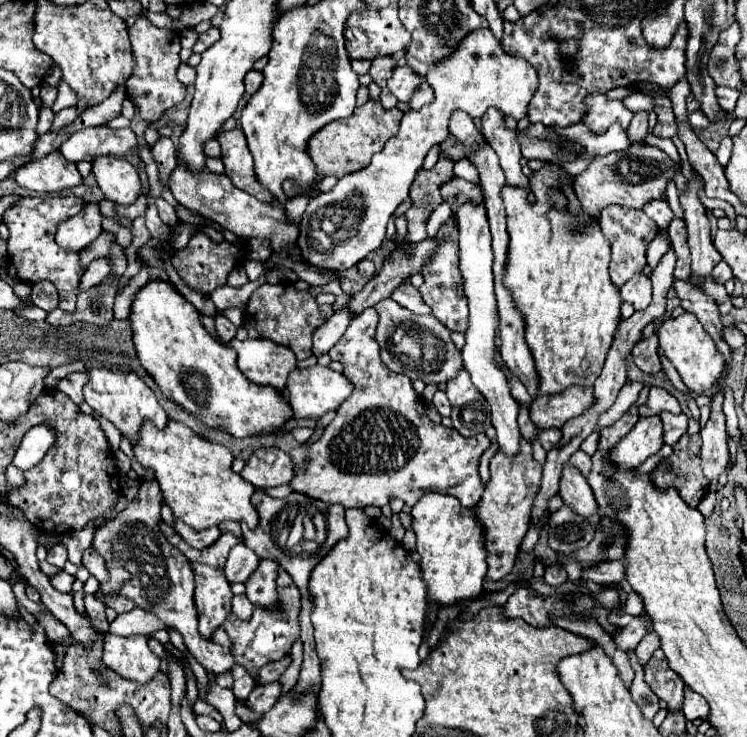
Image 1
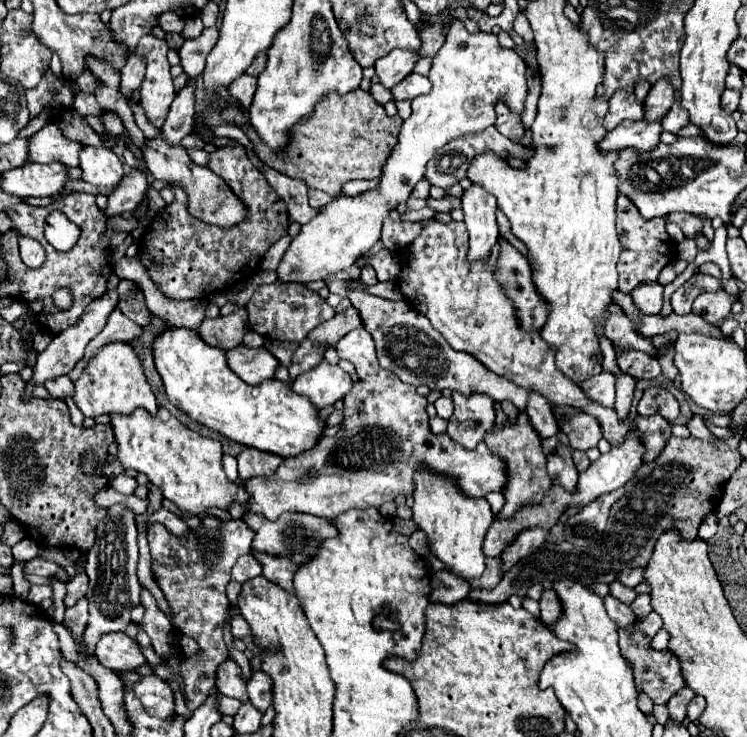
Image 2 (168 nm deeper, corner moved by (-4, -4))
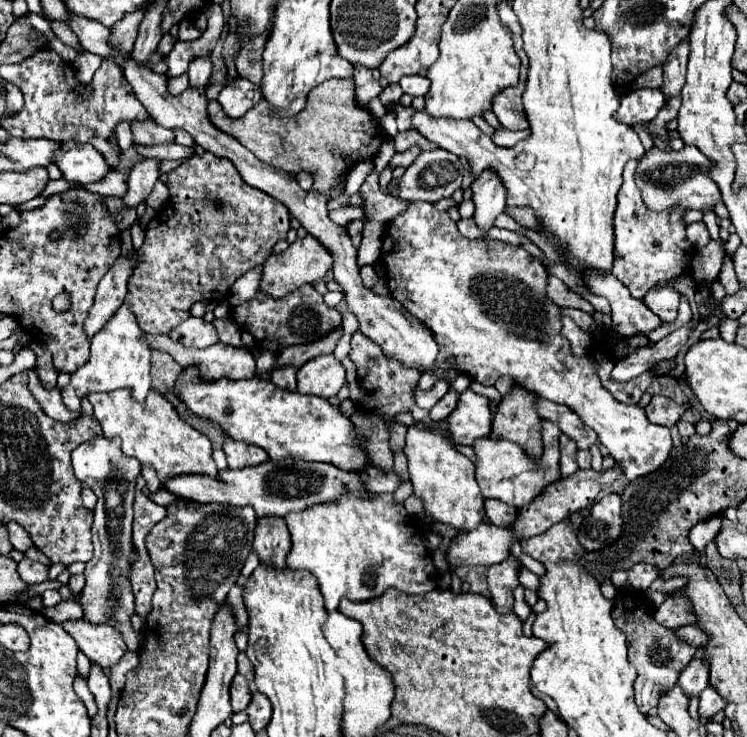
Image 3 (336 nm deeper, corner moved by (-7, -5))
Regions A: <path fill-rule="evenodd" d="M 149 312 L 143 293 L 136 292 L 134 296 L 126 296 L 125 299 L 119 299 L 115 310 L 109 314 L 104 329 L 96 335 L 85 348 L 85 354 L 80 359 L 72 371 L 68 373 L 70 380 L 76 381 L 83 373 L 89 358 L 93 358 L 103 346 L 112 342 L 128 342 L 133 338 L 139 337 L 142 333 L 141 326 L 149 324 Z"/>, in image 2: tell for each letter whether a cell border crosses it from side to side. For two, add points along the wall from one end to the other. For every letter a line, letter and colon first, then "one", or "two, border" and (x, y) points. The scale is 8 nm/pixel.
A: two, border (117, 306), (127, 317), (140, 326)

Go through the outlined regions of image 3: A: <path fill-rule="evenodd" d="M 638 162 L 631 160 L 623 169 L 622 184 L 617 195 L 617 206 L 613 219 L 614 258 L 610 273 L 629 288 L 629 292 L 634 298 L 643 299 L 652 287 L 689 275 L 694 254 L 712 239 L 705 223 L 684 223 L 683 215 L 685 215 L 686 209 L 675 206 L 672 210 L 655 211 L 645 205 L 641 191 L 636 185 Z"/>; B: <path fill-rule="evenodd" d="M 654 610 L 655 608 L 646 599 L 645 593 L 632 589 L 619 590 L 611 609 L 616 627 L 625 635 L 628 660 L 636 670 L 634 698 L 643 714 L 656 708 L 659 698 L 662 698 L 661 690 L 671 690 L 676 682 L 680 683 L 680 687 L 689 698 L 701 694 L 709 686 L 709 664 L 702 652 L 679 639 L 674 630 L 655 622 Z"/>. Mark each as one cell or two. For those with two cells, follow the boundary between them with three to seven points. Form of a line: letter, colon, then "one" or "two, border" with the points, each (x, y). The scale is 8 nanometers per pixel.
A: two, border (688, 224), (685, 227), (685, 236), (695, 251)
B: two, border (698, 650), (694, 657), (680, 671), (677, 678), (678, 681)

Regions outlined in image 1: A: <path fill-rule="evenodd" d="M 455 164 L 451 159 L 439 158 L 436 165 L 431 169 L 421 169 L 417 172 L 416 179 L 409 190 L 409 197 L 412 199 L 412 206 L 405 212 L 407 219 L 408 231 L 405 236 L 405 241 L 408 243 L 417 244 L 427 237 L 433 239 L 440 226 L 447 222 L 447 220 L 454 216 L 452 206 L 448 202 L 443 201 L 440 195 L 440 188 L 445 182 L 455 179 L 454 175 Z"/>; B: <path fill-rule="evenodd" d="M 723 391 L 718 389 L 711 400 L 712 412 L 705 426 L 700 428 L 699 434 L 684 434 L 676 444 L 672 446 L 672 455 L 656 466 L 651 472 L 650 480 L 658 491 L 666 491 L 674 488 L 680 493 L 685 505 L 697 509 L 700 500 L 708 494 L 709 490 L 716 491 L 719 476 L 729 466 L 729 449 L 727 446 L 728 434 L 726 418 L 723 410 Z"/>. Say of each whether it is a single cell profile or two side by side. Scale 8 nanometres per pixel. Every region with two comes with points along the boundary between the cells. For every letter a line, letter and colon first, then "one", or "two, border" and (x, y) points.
A: two, border (443, 201), (426, 218), (425, 233), (427, 236)
B: two, border (699, 434), (701, 439), (700, 464), (703, 474), (708, 481), (709, 489)

